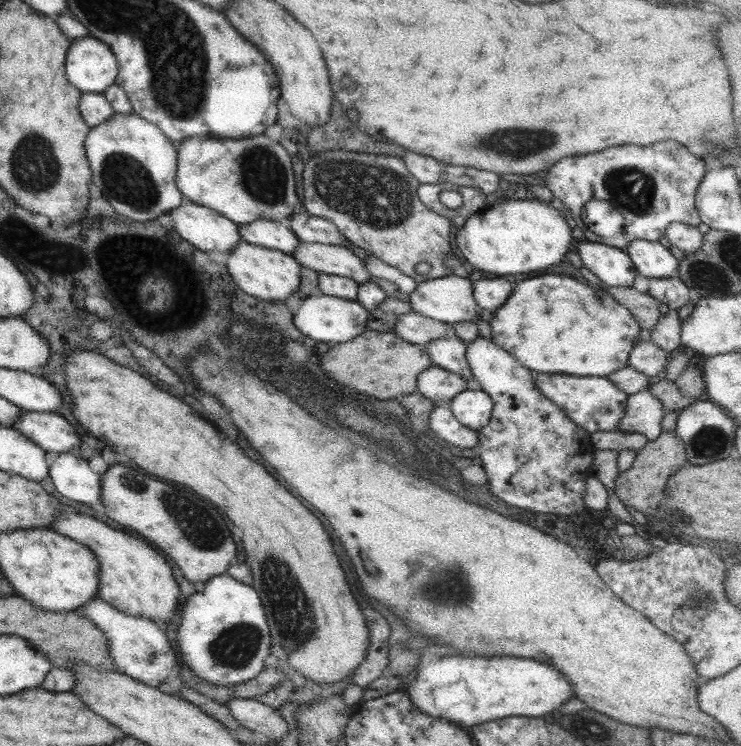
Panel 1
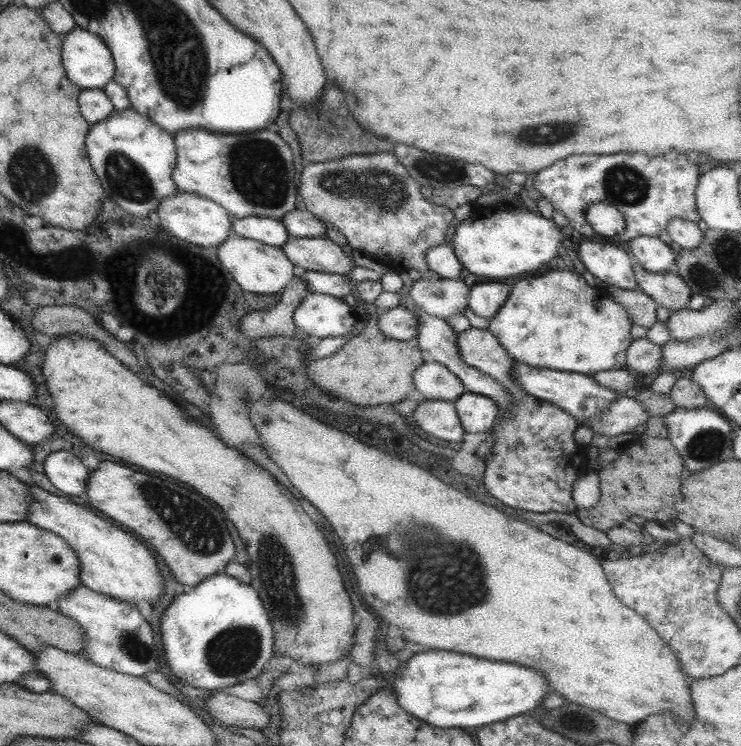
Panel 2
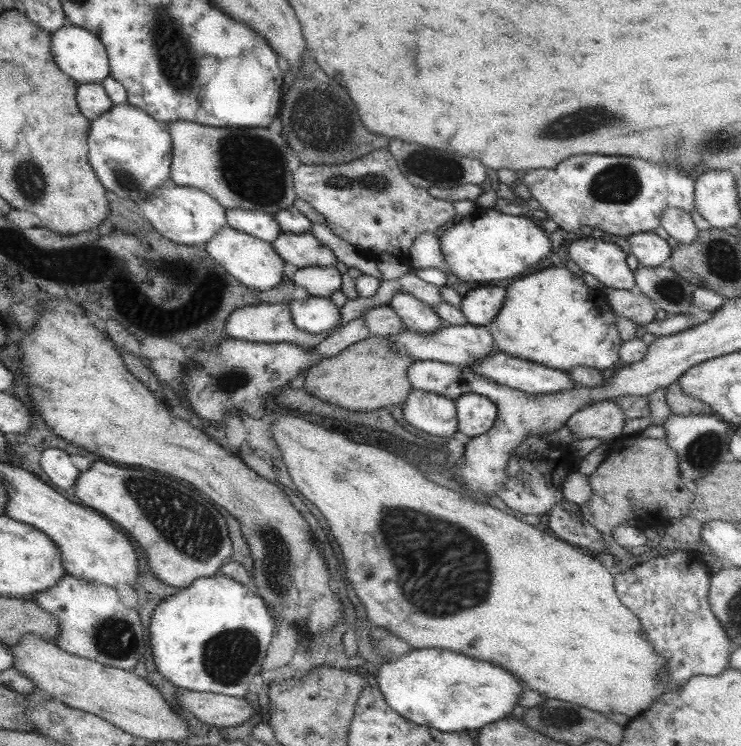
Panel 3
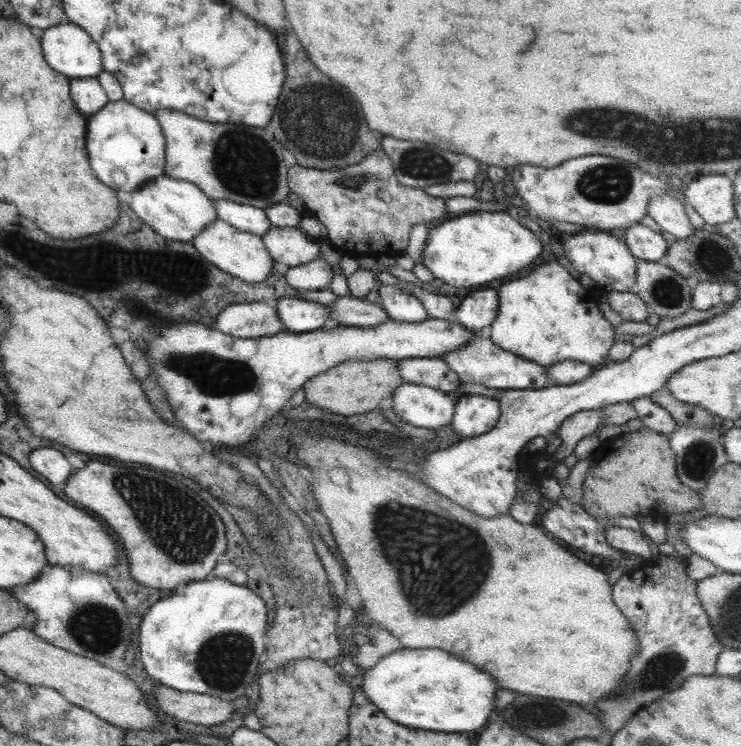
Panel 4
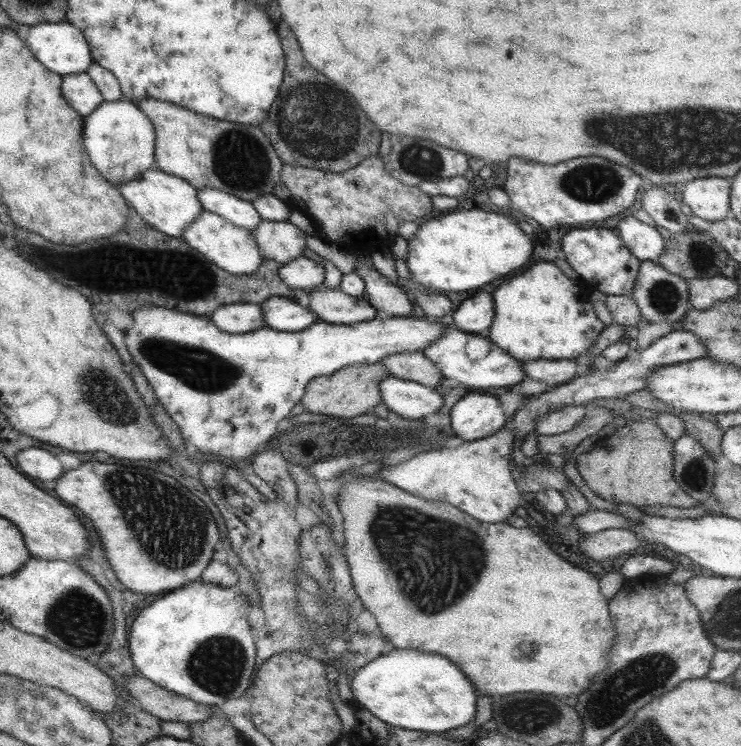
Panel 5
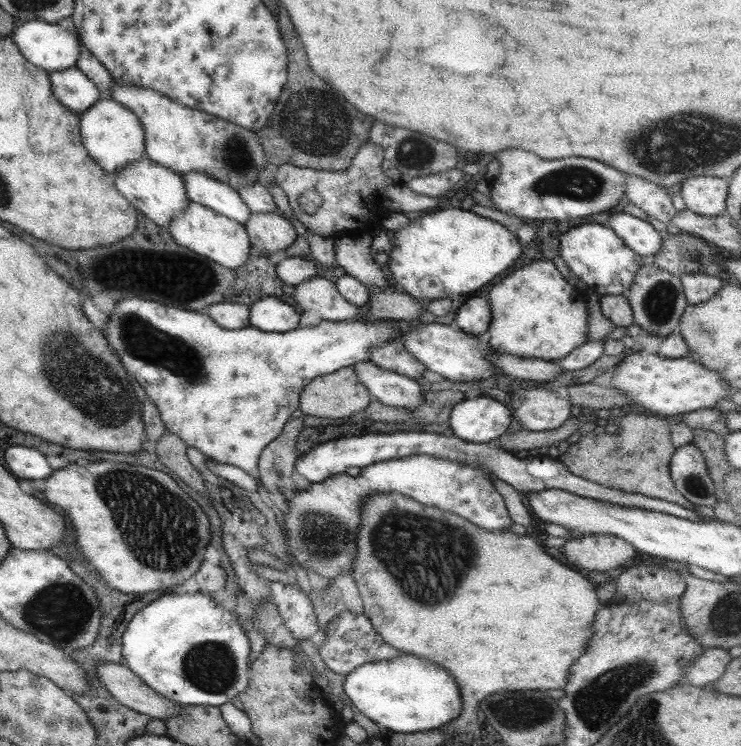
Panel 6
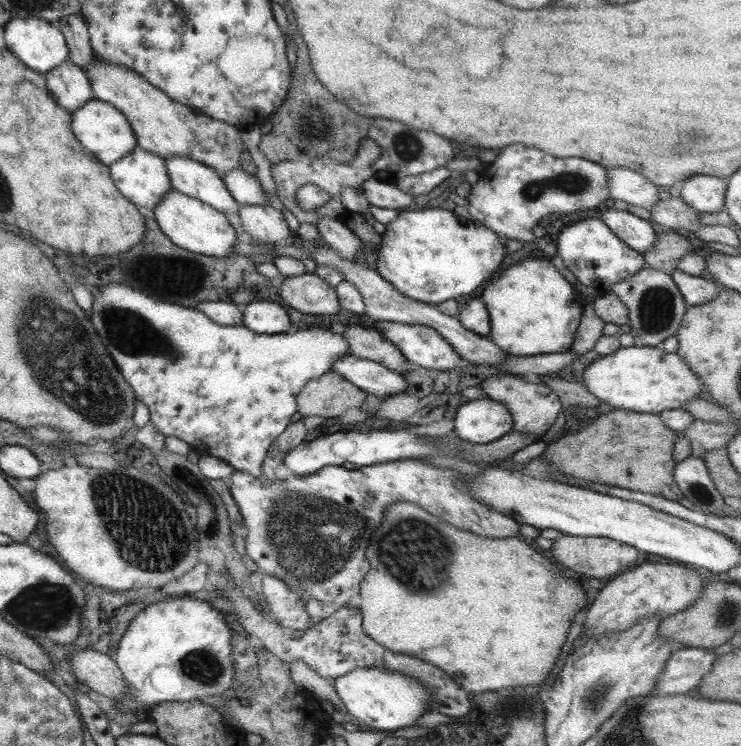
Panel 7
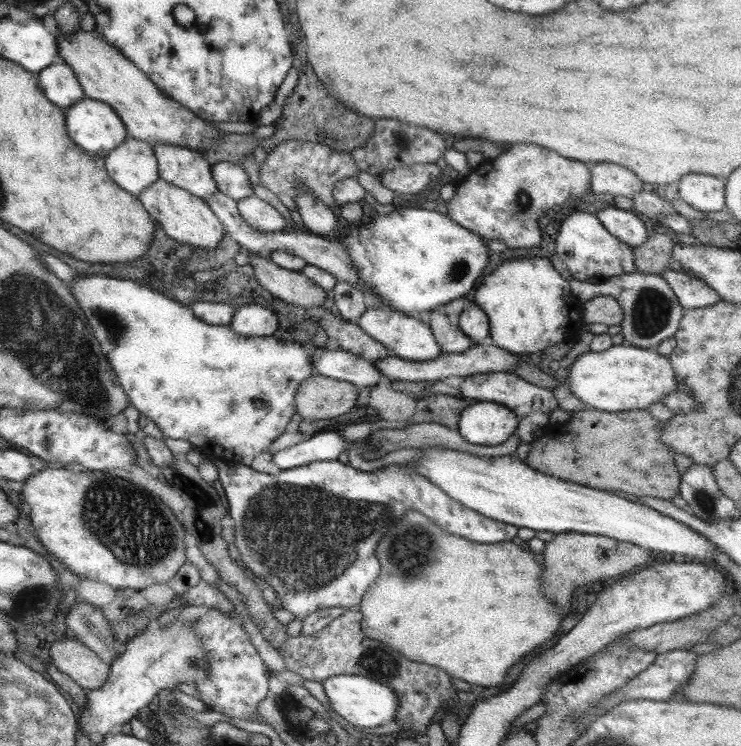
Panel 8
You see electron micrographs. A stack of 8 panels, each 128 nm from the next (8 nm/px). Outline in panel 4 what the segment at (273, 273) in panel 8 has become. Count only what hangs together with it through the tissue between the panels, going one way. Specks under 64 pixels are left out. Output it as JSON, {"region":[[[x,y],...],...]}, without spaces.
{"region":[[[352,295],[336,296],[327,307],[328,317],[341,327],[372,327],[389,320],[381,305]]]}

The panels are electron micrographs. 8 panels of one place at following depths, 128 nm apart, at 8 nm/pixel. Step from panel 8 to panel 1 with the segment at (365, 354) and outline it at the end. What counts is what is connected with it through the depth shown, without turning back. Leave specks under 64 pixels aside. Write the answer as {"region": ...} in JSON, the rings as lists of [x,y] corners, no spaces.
{"region":[[[437,366],[423,370],[417,376],[416,382],[416,391],[432,404],[436,400],[451,401],[458,392],[464,391],[467,387],[468,385],[459,375]]]}

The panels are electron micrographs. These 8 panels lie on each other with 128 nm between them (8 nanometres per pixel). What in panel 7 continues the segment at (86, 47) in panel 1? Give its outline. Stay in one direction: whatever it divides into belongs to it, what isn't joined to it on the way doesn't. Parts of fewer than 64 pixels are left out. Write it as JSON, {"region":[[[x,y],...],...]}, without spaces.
{"region":[[[35,16],[33,18],[13,18],[2,26],[2,29],[3,40],[5,40],[4,48],[16,56],[29,70],[43,75],[66,60],[68,50],[65,41],[59,29],[49,25],[45,18]]]}

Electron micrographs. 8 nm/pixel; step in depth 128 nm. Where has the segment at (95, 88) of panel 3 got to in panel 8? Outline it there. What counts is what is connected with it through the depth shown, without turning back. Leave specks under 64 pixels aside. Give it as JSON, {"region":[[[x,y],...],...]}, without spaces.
{"region":[[[63,62],[51,63],[42,68],[36,77],[43,96],[61,109],[66,109],[84,96],[73,71]]]}

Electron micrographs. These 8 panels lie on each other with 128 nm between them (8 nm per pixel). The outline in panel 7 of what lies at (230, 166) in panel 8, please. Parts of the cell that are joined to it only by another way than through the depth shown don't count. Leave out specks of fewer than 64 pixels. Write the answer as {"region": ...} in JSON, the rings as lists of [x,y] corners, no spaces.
{"region":[[[240,168],[224,172],[220,177],[237,205],[258,205],[267,202],[257,178]]]}

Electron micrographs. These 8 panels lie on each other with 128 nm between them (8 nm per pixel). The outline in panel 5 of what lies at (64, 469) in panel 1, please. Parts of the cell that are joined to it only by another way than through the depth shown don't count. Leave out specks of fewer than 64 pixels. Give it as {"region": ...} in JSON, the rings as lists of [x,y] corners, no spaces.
{"region":[[[25,448],[25,450],[17,452],[13,462],[17,464],[16,470],[23,476],[27,474],[26,477],[31,480],[54,482],[63,472],[59,461],[55,460],[53,454],[39,450],[39,448]]]}

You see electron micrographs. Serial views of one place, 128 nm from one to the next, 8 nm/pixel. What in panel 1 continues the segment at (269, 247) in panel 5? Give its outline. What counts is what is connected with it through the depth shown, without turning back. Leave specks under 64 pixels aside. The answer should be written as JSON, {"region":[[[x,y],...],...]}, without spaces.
{"region":[[[299,241],[290,255],[299,266],[317,273],[342,276],[357,284],[369,281],[370,274],[365,270],[362,260],[344,246]]]}

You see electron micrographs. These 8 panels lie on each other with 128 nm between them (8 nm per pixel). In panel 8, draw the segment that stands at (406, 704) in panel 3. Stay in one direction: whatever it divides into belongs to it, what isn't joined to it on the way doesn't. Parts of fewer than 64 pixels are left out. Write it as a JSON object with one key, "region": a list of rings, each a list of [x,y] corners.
{"region":[[[359,674],[329,676],[322,680],[321,684],[333,714],[341,716],[343,725],[349,722],[357,728],[375,728],[375,726],[382,725],[383,722],[394,720],[397,699],[388,685],[379,684]]]}

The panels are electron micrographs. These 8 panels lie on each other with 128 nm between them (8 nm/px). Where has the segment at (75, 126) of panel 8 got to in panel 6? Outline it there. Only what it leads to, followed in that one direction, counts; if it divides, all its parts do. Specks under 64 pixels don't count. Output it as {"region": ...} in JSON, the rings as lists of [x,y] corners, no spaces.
{"region":[[[109,98],[97,99],[87,110],[78,115],[79,134],[88,155],[105,172],[114,174],[126,164],[144,156],[143,129],[139,119],[124,106]]]}

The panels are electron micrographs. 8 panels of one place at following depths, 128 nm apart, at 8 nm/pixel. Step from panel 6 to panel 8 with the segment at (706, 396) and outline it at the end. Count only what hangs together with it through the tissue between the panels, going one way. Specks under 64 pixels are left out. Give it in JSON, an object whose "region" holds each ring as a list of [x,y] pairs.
{"region":[[[626,344],[611,346],[605,352],[583,352],[567,370],[571,394],[585,403],[586,408],[600,412],[646,410],[649,404],[661,403],[660,398],[669,391],[677,391],[675,382],[667,357]]]}

